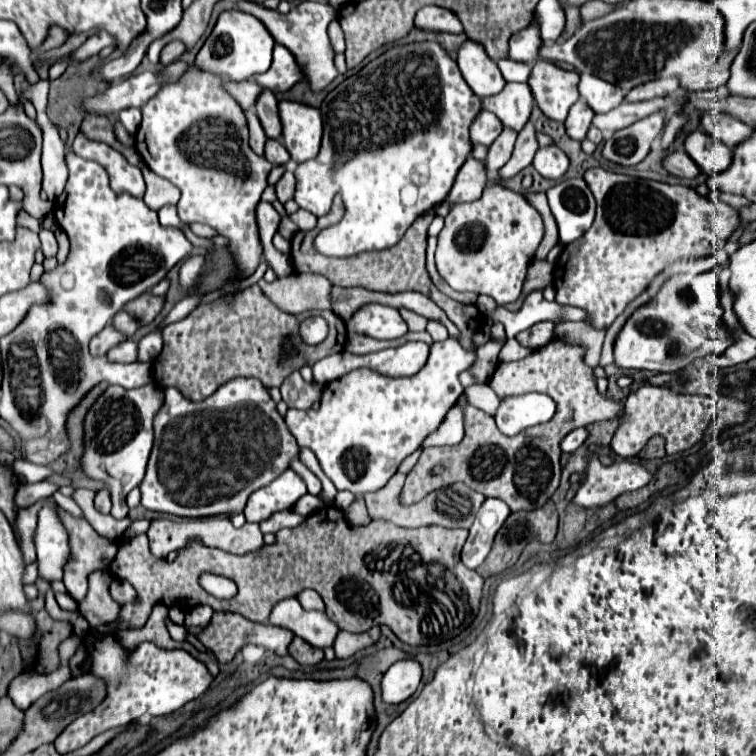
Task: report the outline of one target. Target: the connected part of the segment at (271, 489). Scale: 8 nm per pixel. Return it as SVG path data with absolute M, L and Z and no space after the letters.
M285 469L269 485L249 495L243 515L247 517L249 523L261 523L277 511L291 509L295 501L305 493L307 493L305 481L293 469Z

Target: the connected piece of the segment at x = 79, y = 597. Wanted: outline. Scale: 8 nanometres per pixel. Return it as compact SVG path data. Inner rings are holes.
M59 509L59 513L63 525L69 531L69 541L71 541L71 561L67 563L63 581L67 593L77 603L81 603L89 591L87 583L89 573L97 569L107 569L107 565L113 561L117 553L117 543L99 537L85 519L75 519L67 515L63 509Z

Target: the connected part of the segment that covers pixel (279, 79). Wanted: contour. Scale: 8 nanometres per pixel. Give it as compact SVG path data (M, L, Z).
M275 45L273 49L273 63L267 73L261 73L259 77L253 77L263 89L269 89L273 93L285 93L289 91L303 75L299 73L299 67L295 65L295 57L283 47Z

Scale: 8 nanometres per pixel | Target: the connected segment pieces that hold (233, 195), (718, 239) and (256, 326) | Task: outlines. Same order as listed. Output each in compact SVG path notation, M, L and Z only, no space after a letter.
M187 69L179 79L163 83L161 89L141 107L143 121L139 127L139 141L135 141L137 151L153 173L171 181L181 191L177 203L179 217L185 223L207 223L219 231L219 235L231 241L235 249L235 259L239 263L241 277L251 275L261 263L261 245L255 225L255 207L267 187L267 175L271 163L253 153L249 147L249 127L241 105L227 93L223 79L197 69Z
M601 167L587 169L583 177L597 201L597 217L583 241L565 245L553 271L553 287L557 291L555 301L561 305L581 307L591 319L589 323L597 329L607 329L625 307L639 297L651 281L675 261L703 259L723 249L729 237L739 227L739 213L733 207L723 207L723 213L709 197L697 195L693 189L683 185L667 185L659 181L645 181L629 175L605 171Z
M257 285L211 303L201 303L185 319L165 327L163 353L155 359L153 369L155 383L161 387L177 387L191 401L203 401L213 395L219 385L235 377L255 377L265 389L281 387L293 371L343 351L345 323L333 313L319 315L329 323L329 335L323 343L309 347L299 339L299 321L303 321L303 317L281 311L275 303L267 301L265 295L259 295Z

